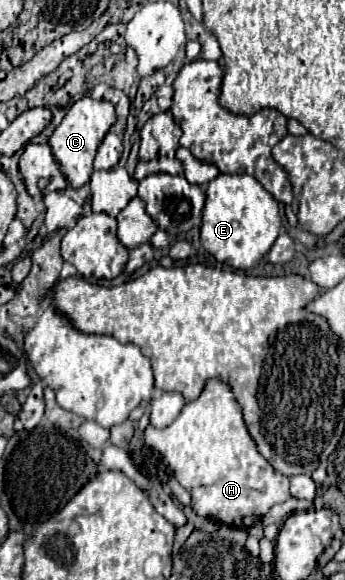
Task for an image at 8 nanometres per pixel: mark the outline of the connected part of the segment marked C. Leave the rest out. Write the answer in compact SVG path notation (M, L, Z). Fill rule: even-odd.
M82 97L80 101L76 101L70 107L70 111L62 119L62 123L52 133L52 137L50 137L52 153L54 153L56 161L60 163L64 177L68 179L68 183L74 189L78 189L90 181L92 161L96 155L96 149L102 143L104 135L114 125L114 121L116 121L116 113L114 113L114 105L110 101L94 101L92 97Z

